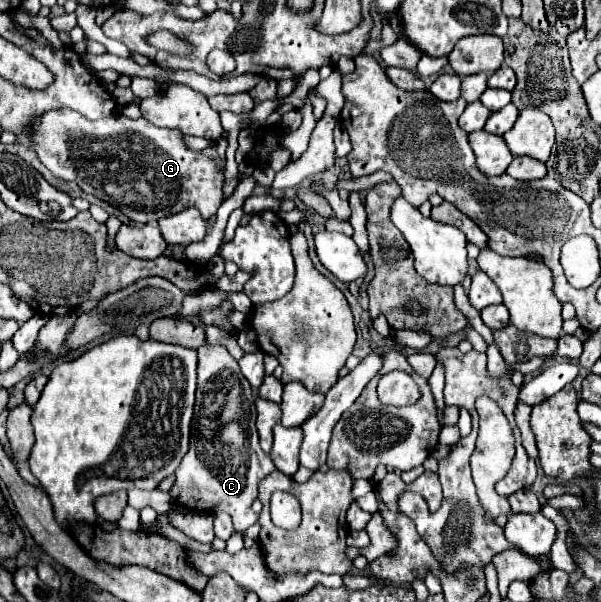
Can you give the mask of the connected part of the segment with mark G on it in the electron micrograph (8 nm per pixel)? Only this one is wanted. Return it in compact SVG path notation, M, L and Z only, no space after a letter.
M52 110L42 116L30 140L42 164L56 178L76 182L84 192L118 208L132 222L146 224L150 220L160 220L176 212L182 212L190 206L198 208L202 218L208 220L212 214L216 214L218 206L222 204L224 174L212 158L204 156L202 152L188 150L182 142L180 130L158 128L144 118L130 120L124 114L116 114L104 120L88 120L74 110Z

